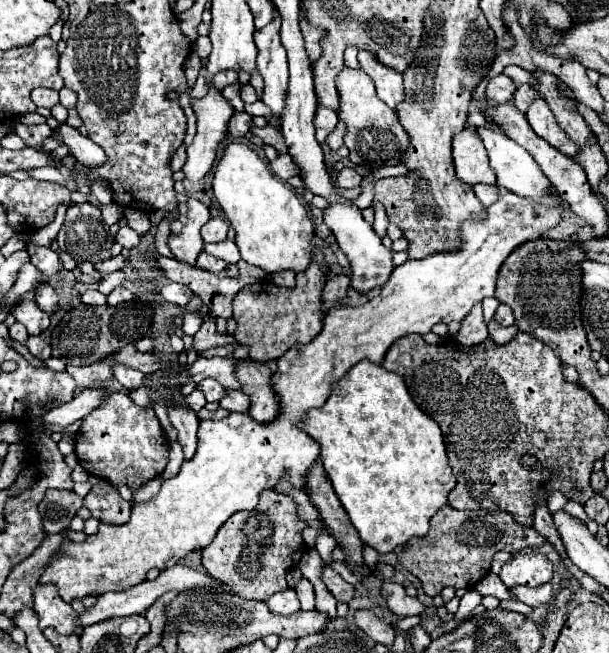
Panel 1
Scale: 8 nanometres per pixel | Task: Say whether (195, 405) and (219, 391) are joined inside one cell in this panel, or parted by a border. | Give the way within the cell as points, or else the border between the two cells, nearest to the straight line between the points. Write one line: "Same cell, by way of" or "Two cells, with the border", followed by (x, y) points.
Two cells, with the border (199, 386), (202, 388), (203, 394), (205, 395), (207, 402)

